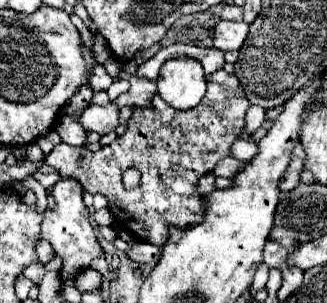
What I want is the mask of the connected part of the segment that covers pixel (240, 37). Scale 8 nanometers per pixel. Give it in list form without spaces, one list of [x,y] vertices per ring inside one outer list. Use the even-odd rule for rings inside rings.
[[[220,21],[214,27],[214,47],[220,51],[236,51],[242,47],[248,35],[248,23],[244,21]]]

